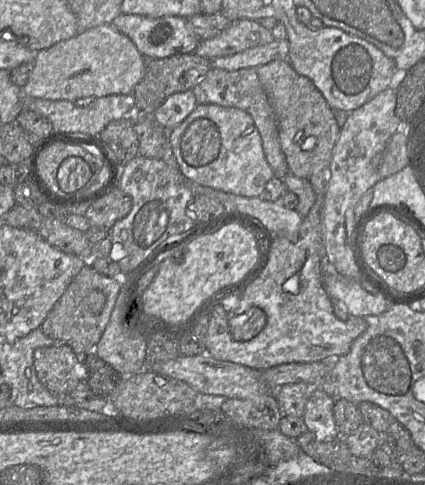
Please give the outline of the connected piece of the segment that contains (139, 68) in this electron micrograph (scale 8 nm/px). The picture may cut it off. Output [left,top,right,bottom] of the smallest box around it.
[21,23,146,101]

